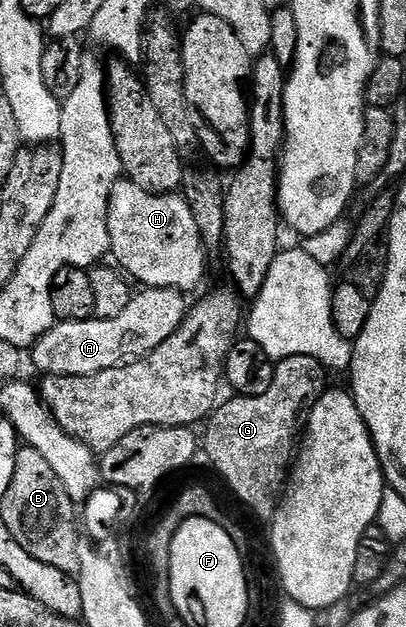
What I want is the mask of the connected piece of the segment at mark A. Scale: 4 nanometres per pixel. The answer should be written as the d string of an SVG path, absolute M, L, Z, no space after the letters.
M142 288L131 297L128 308L115 318L89 318L86 322L58 322L32 347L34 366L46 376L88 376L96 372L104 372L108 368L116 368L127 360L141 360L153 352L157 346L164 344L176 328L186 319L188 302L185 302L183 291L155 290Z

